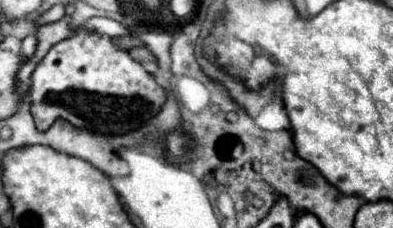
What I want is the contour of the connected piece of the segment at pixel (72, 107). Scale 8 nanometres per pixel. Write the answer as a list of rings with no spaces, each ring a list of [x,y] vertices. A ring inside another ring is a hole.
[[[75,34],[67,40],[57,42],[37,64],[33,72],[33,86],[31,86],[31,114],[39,130],[47,130],[57,118],[69,120],[77,128],[91,128],[93,132],[103,134],[125,134],[129,130],[137,130],[147,120],[151,120],[165,102],[163,88],[153,80],[153,76],[135,62],[129,52],[115,48],[109,36],[101,34]]]

